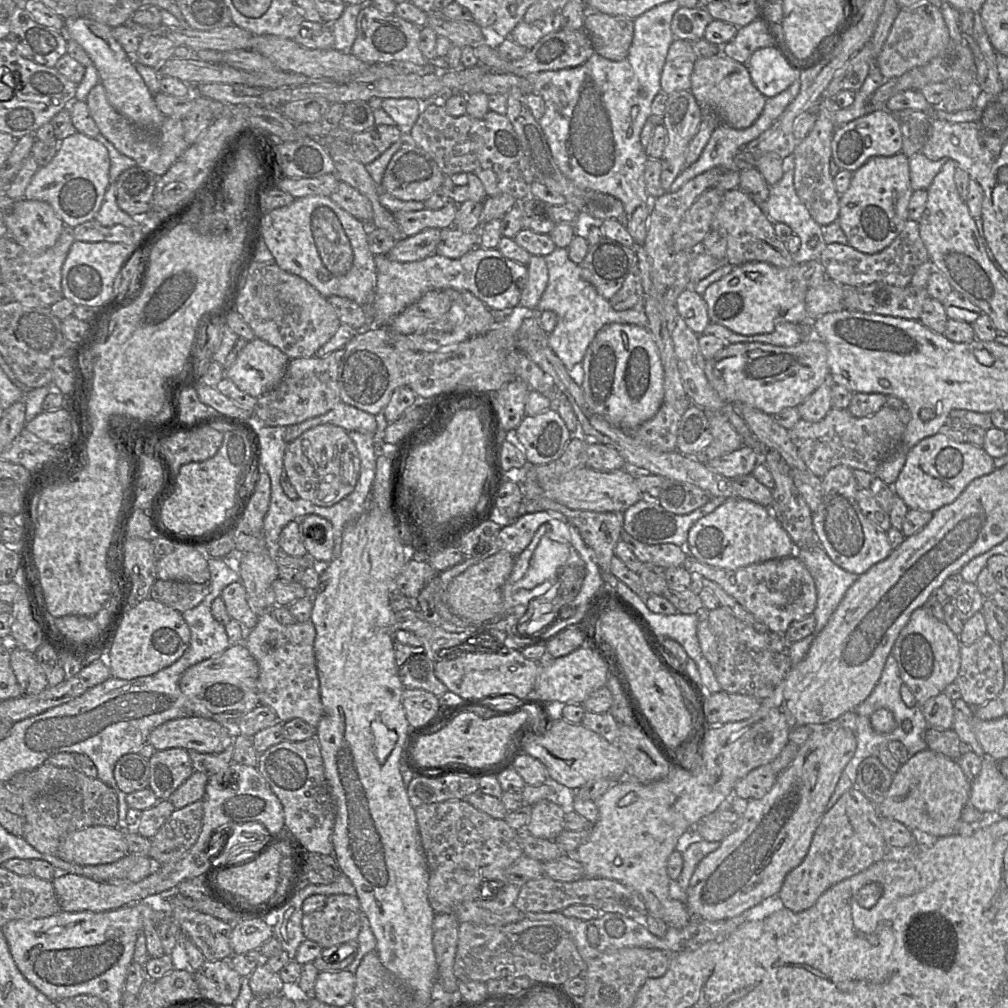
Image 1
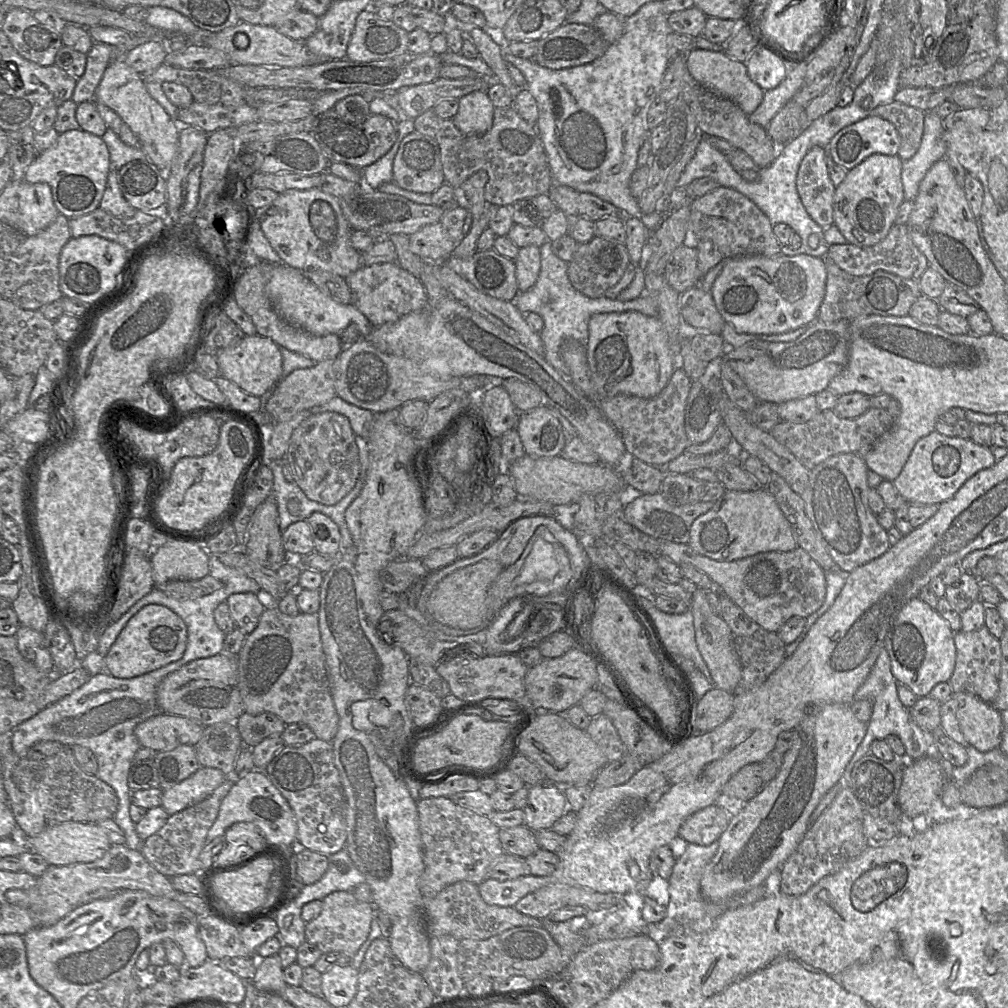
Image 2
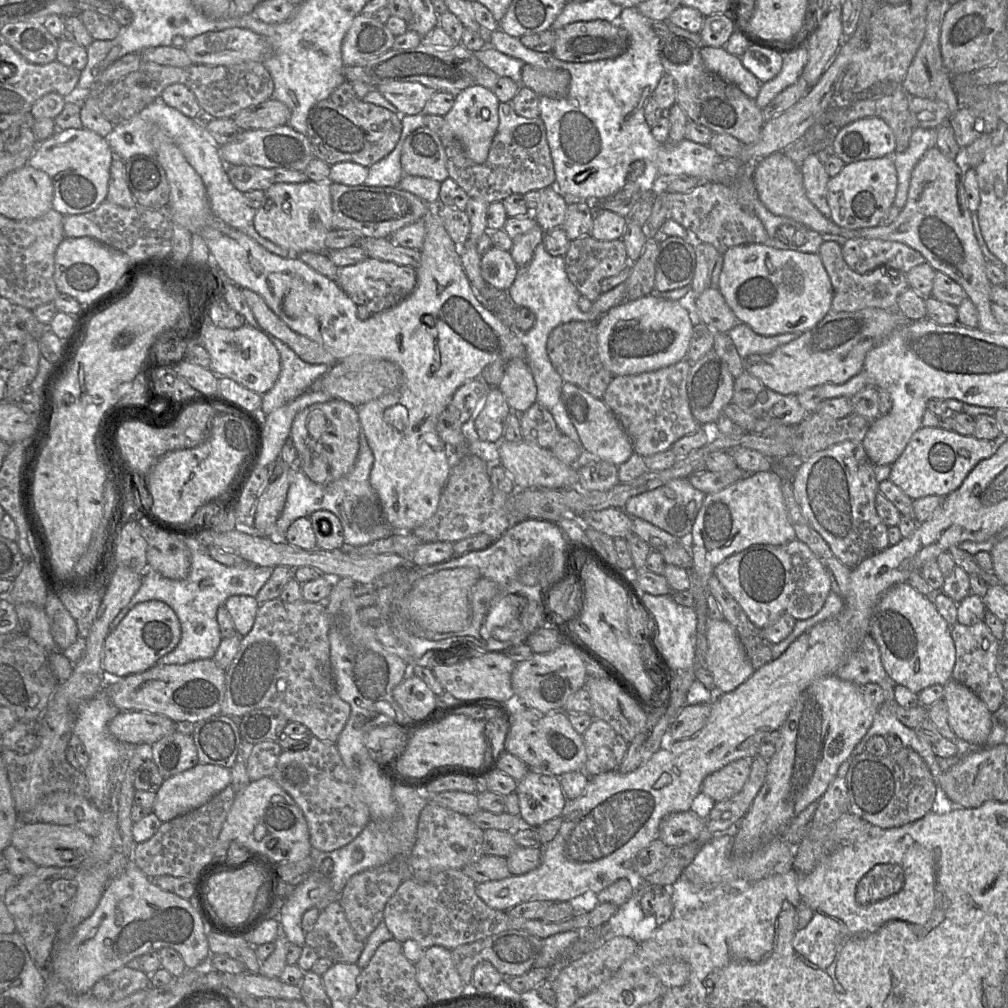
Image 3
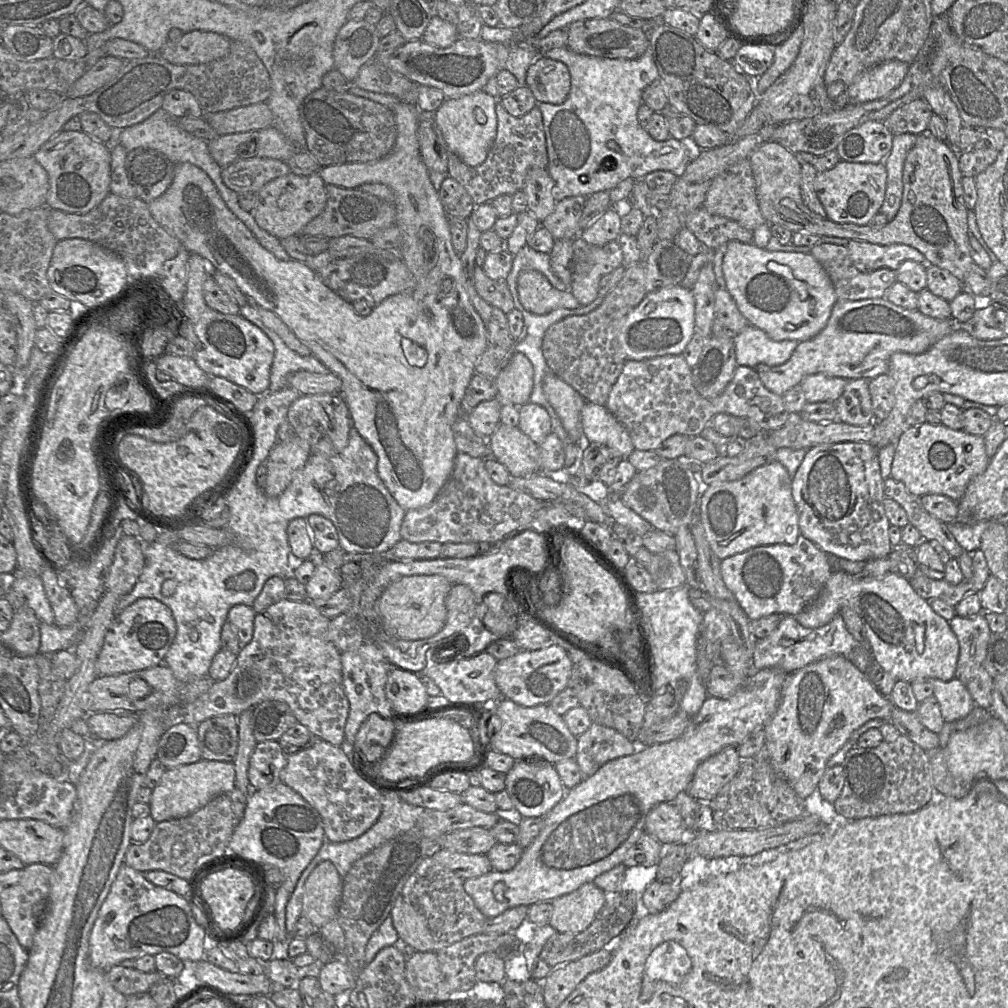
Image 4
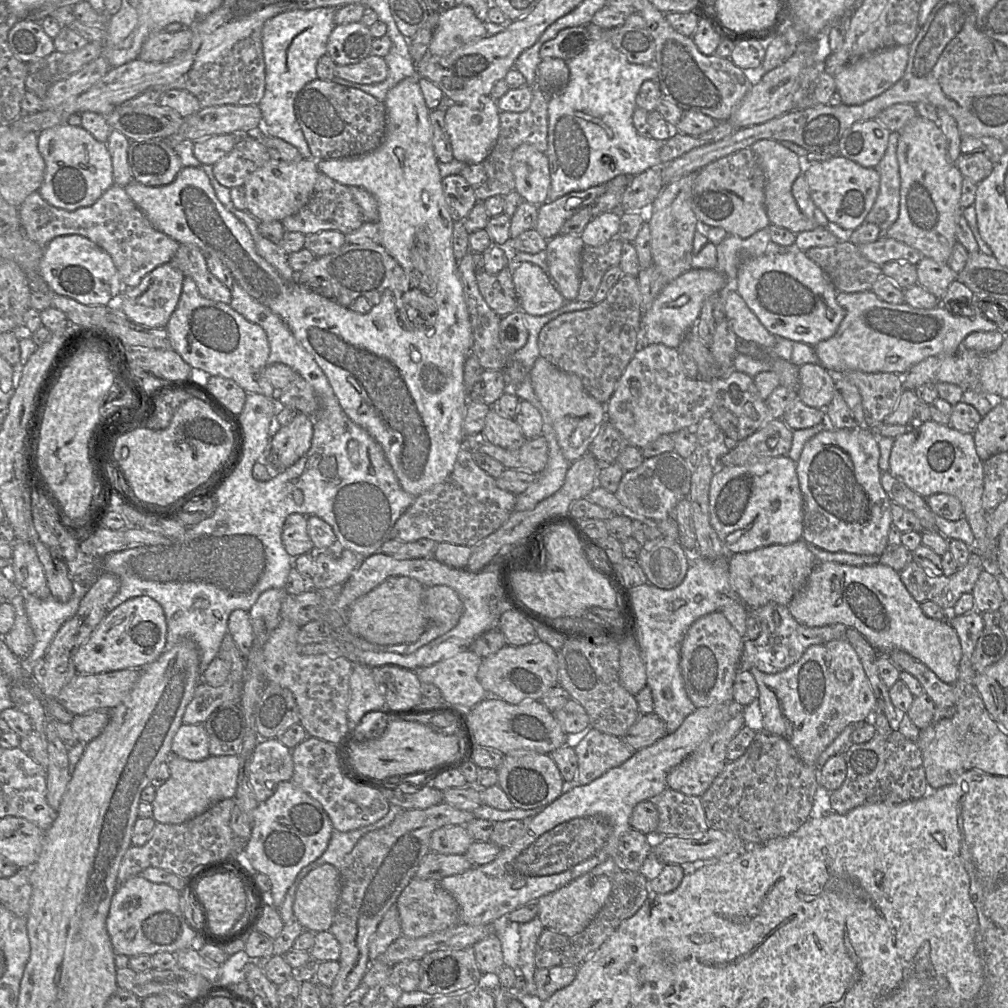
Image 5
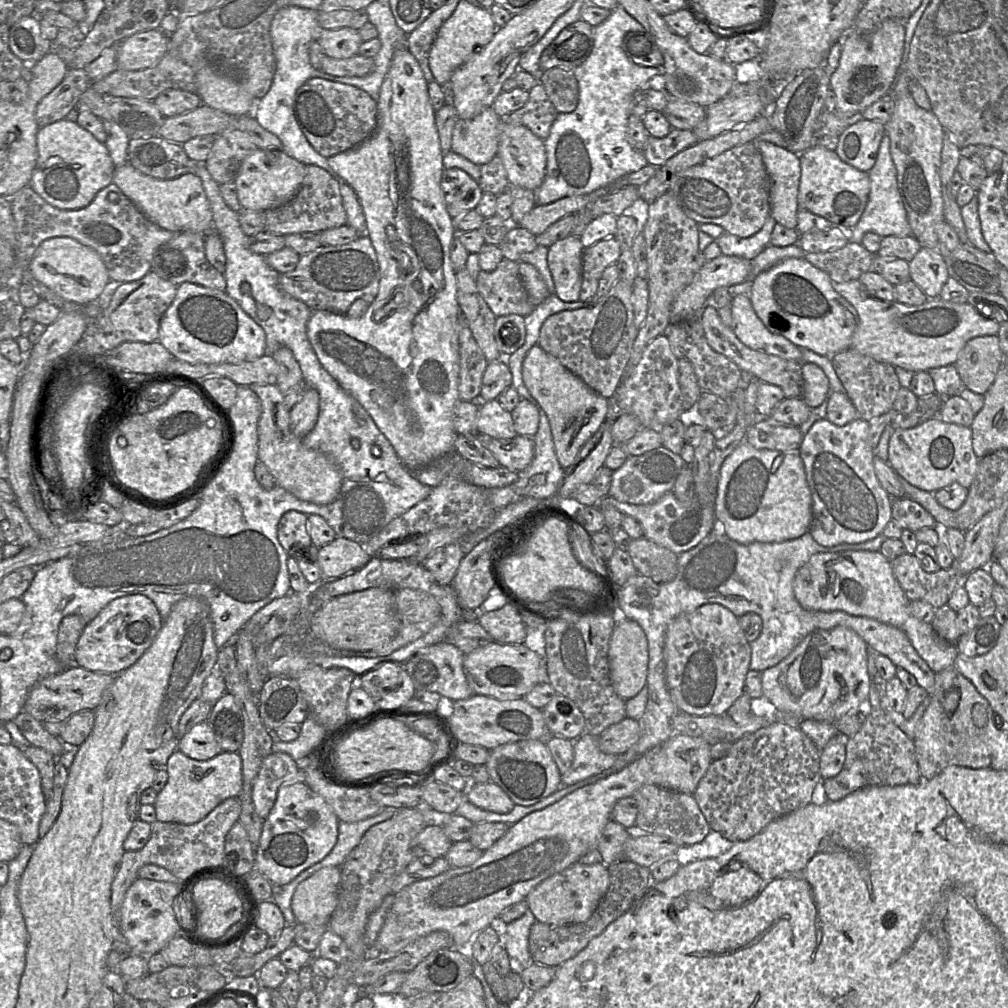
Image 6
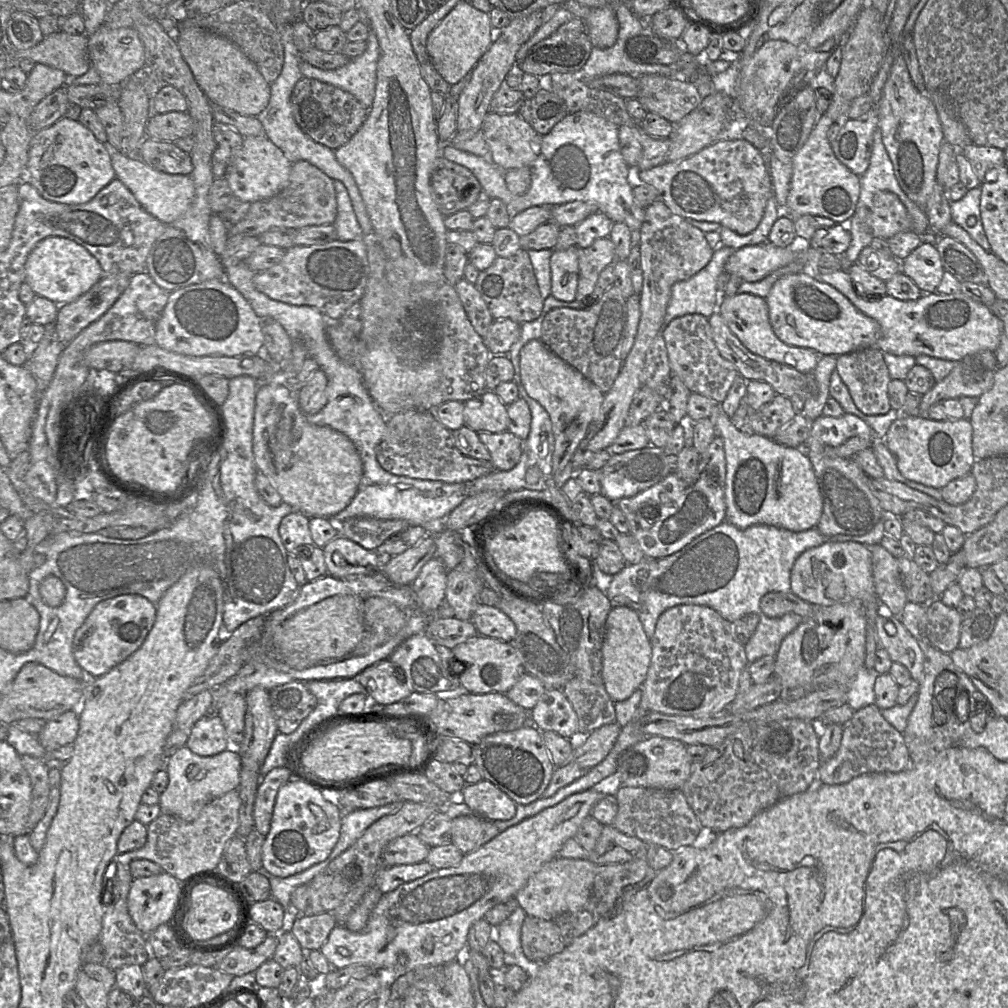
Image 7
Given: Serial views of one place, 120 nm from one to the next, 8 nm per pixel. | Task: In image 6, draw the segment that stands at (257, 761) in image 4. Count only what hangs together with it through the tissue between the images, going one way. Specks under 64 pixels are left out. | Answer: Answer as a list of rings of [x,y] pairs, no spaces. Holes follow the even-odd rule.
[[[272,752],[262,761],[252,783],[252,802],[263,820],[274,806],[279,787],[300,778],[298,763],[283,752]]]

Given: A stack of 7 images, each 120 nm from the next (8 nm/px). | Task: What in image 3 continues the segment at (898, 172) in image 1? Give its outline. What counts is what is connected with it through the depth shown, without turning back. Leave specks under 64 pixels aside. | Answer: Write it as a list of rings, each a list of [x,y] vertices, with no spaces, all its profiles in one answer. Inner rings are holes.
[[[892,156],[845,164],[840,173],[827,183],[830,220],[849,230],[880,225],[882,218],[894,204],[897,185],[897,171]]]

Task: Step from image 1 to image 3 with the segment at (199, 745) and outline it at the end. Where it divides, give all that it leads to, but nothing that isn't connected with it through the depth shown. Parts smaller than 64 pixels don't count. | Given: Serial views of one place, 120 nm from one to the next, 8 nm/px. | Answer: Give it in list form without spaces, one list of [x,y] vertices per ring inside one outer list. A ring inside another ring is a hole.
[[[120,711],[108,724],[109,732],[120,742],[152,745],[176,730],[169,717],[145,711]]]

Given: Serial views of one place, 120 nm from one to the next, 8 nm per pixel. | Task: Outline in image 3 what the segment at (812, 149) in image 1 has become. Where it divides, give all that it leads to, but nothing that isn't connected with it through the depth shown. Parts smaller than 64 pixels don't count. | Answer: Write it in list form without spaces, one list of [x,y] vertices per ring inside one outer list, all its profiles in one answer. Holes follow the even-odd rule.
[[[816,154],[809,155],[801,166],[803,185],[809,201],[827,219],[831,211],[827,201],[827,183],[830,179]]]

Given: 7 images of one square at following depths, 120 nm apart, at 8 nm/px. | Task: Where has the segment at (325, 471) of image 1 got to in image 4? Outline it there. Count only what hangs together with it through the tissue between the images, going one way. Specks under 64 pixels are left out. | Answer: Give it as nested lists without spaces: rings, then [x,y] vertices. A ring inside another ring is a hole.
[[[339,393],[301,395],[289,407],[287,420],[295,434],[308,442],[311,454],[339,455],[347,446],[352,418]]]

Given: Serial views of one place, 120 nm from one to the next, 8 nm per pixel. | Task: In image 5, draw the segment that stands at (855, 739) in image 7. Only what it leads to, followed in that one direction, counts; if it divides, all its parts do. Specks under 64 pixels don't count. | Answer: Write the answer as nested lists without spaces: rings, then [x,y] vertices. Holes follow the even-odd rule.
[[[897,731],[877,733],[865,743],[852,743],[844,754],[846,777],[842,785],[830,792],[834,812],[844,815],[852,809],[874,803],[900,804],[926,796],[929,786],[923,765],[922,751],[916,742]]]

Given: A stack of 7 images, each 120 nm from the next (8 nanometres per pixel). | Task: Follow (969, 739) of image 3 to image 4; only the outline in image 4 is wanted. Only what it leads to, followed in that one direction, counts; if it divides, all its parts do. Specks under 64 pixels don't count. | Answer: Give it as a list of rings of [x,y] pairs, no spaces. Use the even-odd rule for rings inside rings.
[[[932,678],[928,681],[932,685],[933,696],[938,700],[945,722],[965,718],[976,706],[968,689],[957,678],[950,681]]]

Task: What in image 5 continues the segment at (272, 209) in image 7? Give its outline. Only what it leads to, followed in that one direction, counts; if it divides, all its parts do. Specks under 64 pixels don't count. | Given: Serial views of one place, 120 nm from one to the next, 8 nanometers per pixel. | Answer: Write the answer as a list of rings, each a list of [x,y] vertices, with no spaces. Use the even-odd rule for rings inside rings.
[[[320,172],[308,203],[295,214],[284,218],[281,223],[287,232],[299,232],[308,235],[332,230],[346,235],[360,228],[364,219],[361,208],[349,187]]]

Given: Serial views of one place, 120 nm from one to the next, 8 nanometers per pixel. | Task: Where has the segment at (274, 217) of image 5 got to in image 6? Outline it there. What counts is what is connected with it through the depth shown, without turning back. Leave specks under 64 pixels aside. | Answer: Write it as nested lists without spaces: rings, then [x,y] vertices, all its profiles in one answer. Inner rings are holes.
[[[257,148],[239,166],[234,178],[238,200],[244,209],[267,211],[290,201],[300,189],[306,165],[287,155],[283,150]]]

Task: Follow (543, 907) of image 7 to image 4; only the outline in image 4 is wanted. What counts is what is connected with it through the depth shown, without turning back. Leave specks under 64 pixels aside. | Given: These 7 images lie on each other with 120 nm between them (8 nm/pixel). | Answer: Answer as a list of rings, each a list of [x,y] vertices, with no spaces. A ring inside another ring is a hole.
[[[589,882],[575,891],[552,900],[553,912],[549,924],[558,933],[584,931],[608,900],[608,894]]]

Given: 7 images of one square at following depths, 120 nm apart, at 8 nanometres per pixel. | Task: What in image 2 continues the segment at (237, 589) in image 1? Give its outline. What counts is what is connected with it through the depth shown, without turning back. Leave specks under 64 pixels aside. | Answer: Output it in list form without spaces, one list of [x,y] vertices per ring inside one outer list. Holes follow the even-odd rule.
[[[262,591],[234,593],[225,600],[235,626],[246,635],[257,626],[259,619],[268,604],[262,596]]]

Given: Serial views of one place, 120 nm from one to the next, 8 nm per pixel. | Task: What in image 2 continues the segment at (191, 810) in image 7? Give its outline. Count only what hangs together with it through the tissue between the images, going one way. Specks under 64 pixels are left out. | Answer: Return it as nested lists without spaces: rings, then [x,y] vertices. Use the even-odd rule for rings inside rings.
[[[200,767],[185,780],[163,791],[161,806],[169,816],[176,814],[207,798],[225,779],[219,769]]]

